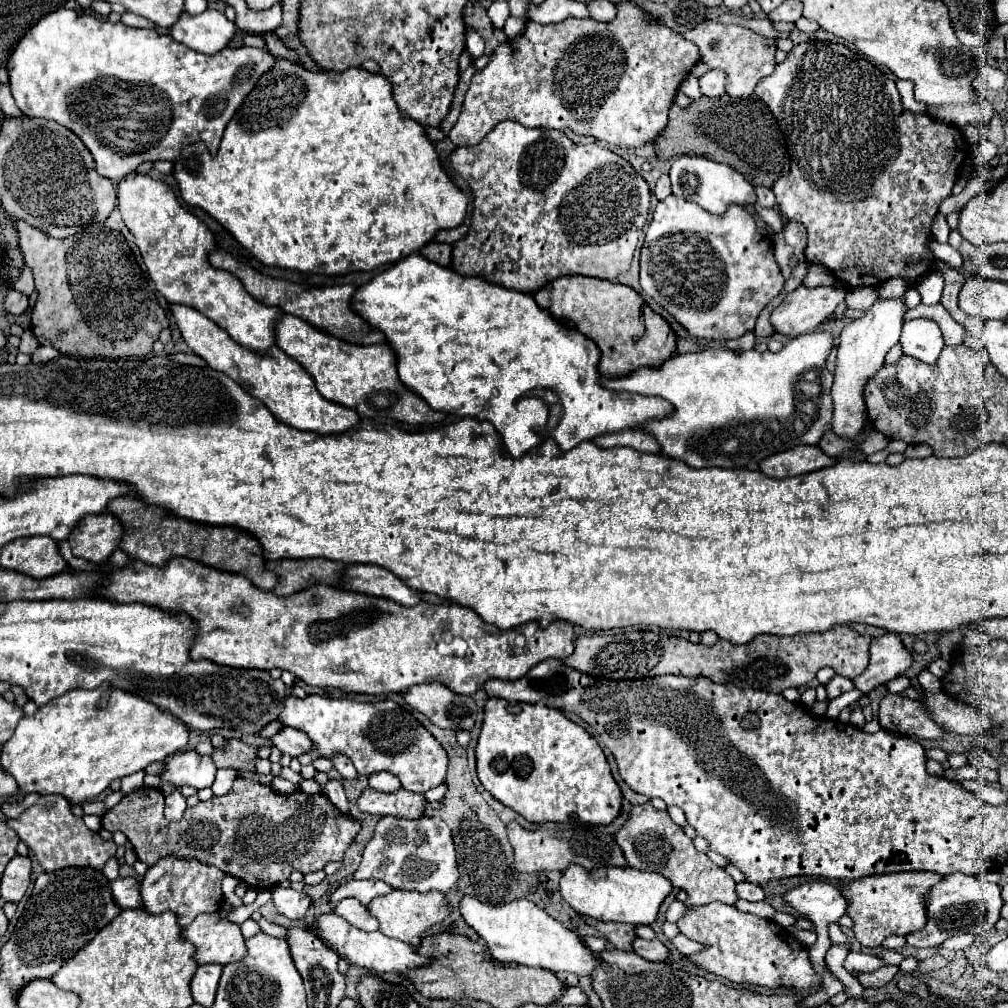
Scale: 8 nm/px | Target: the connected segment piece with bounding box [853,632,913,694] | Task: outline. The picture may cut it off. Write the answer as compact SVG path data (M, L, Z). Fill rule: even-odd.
M887 632L879 638L873 638L869 666L865 668L865 672L861 672L857 678L853 678L853 684L857 690L867 694L873 688L897 678L911 664L913 664L911 652L905 650L899 634Z

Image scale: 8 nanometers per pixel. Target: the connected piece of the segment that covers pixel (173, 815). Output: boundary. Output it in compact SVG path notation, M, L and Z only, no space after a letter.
M175 790L169 796L165 796L165 818L167 820L179 820L183 816L185 808L187 808L185 796L179 790Z

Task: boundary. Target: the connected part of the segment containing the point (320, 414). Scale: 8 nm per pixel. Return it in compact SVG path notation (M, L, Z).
M169 304L169 312L175 318L175 324L185 340L185 344L199 354L213 370L219 370L227 376L231 376L247 394L259 398L273 416L277 416L279 422L297 428L297 430L309 430L319 434L337 434L353 428L359 422L359 416L355 410L345 408L341 404L333 404L331 400L325 400L317 388L313 378L305 372L305 368L299 366L293 358L289 358L283 350L277 346L271 346L267 354L251 352L231 340L231 336L217 328L209 318L205 318L201 312L185 306L185 304Z

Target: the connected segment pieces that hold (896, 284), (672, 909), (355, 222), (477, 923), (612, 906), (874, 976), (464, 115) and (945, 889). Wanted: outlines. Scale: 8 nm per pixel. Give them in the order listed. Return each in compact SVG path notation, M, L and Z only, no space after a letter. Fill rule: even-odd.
M893 278L893 280L887 280L879 286L879 298L881 300L889 300L889 298L897 298L901 296L905 290L913 288L911 282L903 280L903 278Z
M675 900L669 908L667 908L667 916L665 916L665 920L667 922L677 922L683 914L685 914L685 904L683 902L679 902L679 900Z
M275 58L275 66L267 70L243 100L241 108L235 112L231 122L225 128L225 136L221 140L221 148L217 156L210 155L203 142L187 146L183 156L173 162L173 176L179 182L181 196L187 204L199 206L209 212L233 238L247 248L257 260L267 266L291 268L299 272L321 272L321 274L347 274L355 270L375 270L383 264L403 260L405 256L419 252L425 244L433 242L439 230L451 230L463 224L467 216L469 198L467 194L453 184L447 170L439 160L439 152L435 150L433 142L427 138L425 128L403 114L393 98L393 84L385 80L383 74L369 74L363 68L347 68L343 72L311 72L291 60Z
M463 896L459 910L463 920L485 940L487 950L497 962L517 962L549 972L575 972L579 976L591 976L599 964L573 930L567 930L529 900L513 900L509 904L493 906L489 902L479 902L473 896Z
M567 866L561 882L561 896L579 912L597 920L613 920L625 924L651 924L657 918L657 910L665 896L671 892L671 882L655 872L633 870L629 866L607 866L597 870L585 870L583 866Z
M883 966L879 970L873 970L873 972L865 972L865 974L859 974L859 982L865 986L865 988L881 988L885 986L887 982L891 982L895 978L899 968L895 966Z
M619 2L617 18L609 24L593 18L565 18L549 26L529 22L523 36L499 46L491 62L481 72L475 72L457 124L449 132L449 140L457 146L475 146L499 122L515 120L527 128L569 128L575 134L593 136L615 146L637 148L645 142L653 142L667 126L673 94L697 60L699 50L693 42L681 38L667 26L653 26L645 20L645 10L631 2Z
M947 874L943 876L929 892L927 892L927 924L907 936L907 944L915 948L929 948L939 946L943 940L955 934L981 934L995 928L999 920L1003 900L999 896L999 886L981 880L979 876L967 874Z

